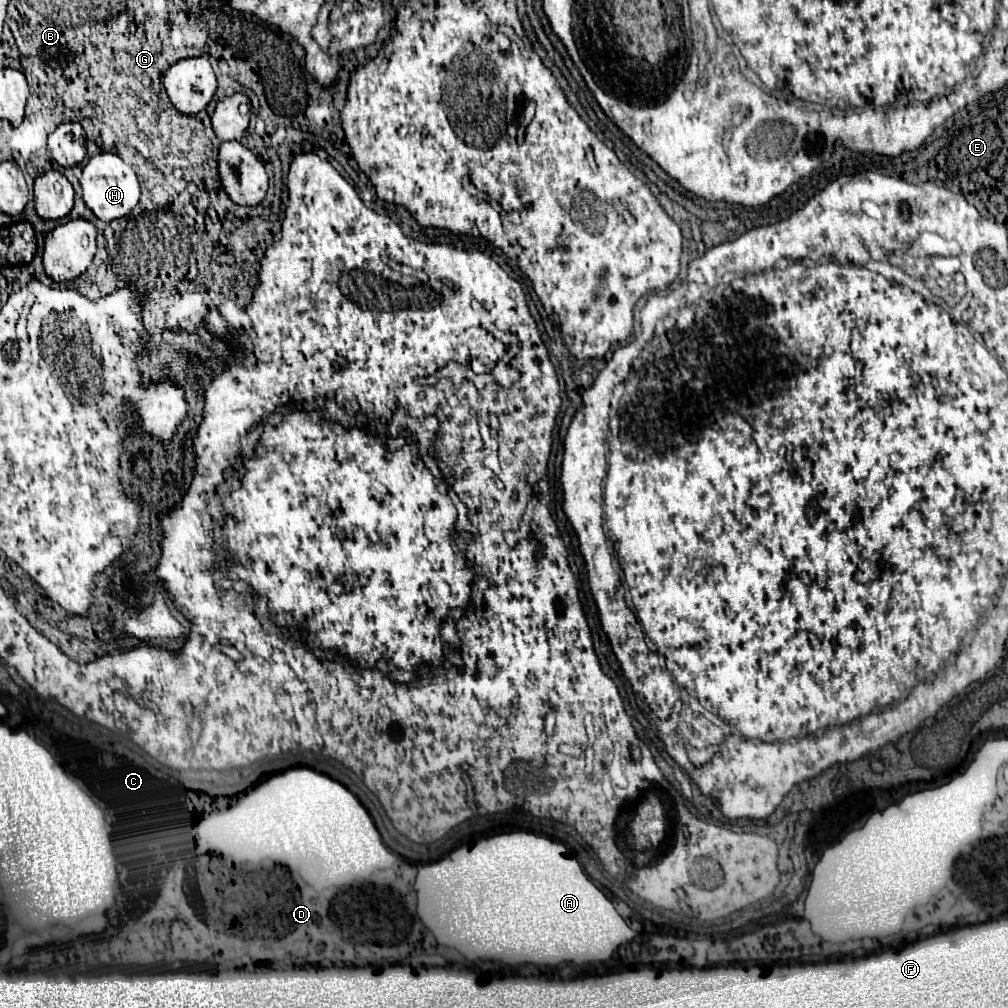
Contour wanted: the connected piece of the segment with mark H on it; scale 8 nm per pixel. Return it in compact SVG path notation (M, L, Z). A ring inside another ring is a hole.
M100 153L100 155L92 157L82 169L80 185L82 185L82 199L84 199L86 207L104 223L130 215L140 199L140 187L138 187L138 177L136 177L134 169L130 165L126 165L114 153Z

